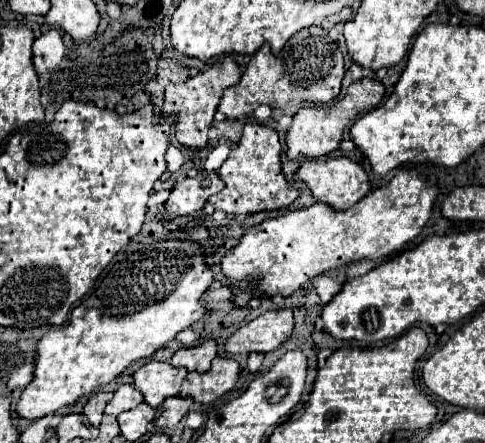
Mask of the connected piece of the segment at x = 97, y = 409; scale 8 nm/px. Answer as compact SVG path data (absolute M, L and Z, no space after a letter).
M100 391L100 393L92 395L92 397L88 399L88 403L84 405L84 415L88 417L88 421L90 421L94 427L100 425L100 421L102 421L102 413L104 413L104 407L106 407L106 403L108 403L110 399L112 399L112 393Z

